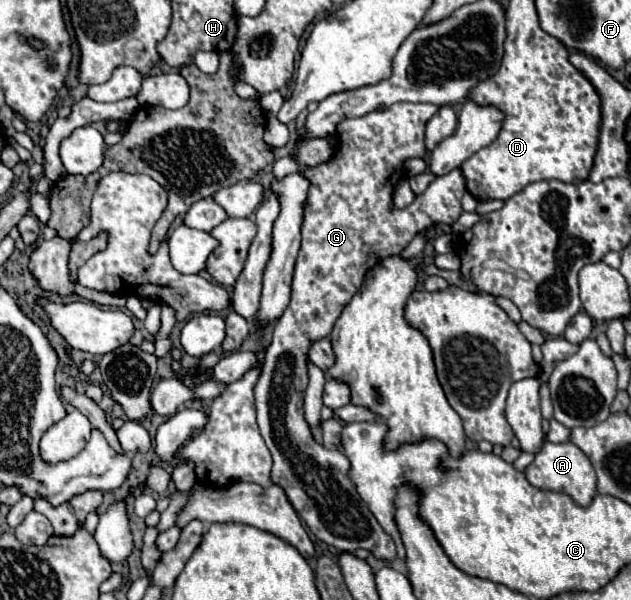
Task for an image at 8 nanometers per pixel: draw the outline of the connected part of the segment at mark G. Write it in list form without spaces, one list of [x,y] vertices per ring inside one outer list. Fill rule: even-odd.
[[[399,102],[393,104],[387,110],[371,112],[361,118],[347,118],[337,128],[341,128],[341,140],[339,148],[333,152],[329,162],[323,162],[313,168],[303,168],[290,156],[278,159],[273,164],[272,172],[276,179],[280,179],[288,173],[303,174],[309,180],[309,192],[303,206],[303,224],[301,224],[301,250],[297,256],[297,266],[293,274],[293,290],[291,290],[291,302],[279,322],[275,322],[273,342],[265,352],[265,360],[261,366],[261,374],[255,384],[255,408],[257,408],[257,424],[261,430],[261,436],[273,456],[271,466],[271,482],[281,486],[291,502],[291,506],[299,512],[299,516],[307,522],[311,532],[323,540],[325,544],[343,550],[353,552],[357,548],[371,550],[373,556],[395,560],[395,542],[393,538],[381,528],[369,506],[359,496],[353,480],[349,478],[351,462],[349,458],[339,452],[325,448],[323,444],[315,442],[309,424],[305,422],[303,412],[303,394],[307,386],[307,346],[315,342],[315,338],[325,338],[331,334],[331,326],[339,318],[343,306],[351,300],[351,296],[359,290],[363,284],[365,272],[375,266],[379,260],[387,256],[399,254],[417,232],[423,228],[429,228],[433,224],[455,224],[455,220],[461,216],[461,198],[463,198],[463,174],[459,170],[453,170],[451,174],[437,178],[429,184],[423,196],[419,196],[415,202],[411,202],[403,210],[391,210],[391,196],[395,190],[395,184],[403,178],[403,162],[407,158],[425,156],[427,148],[423,142],[423,132],[427,120],[437,112],[437,106],[433,104],[413,104],[413,102]]]

